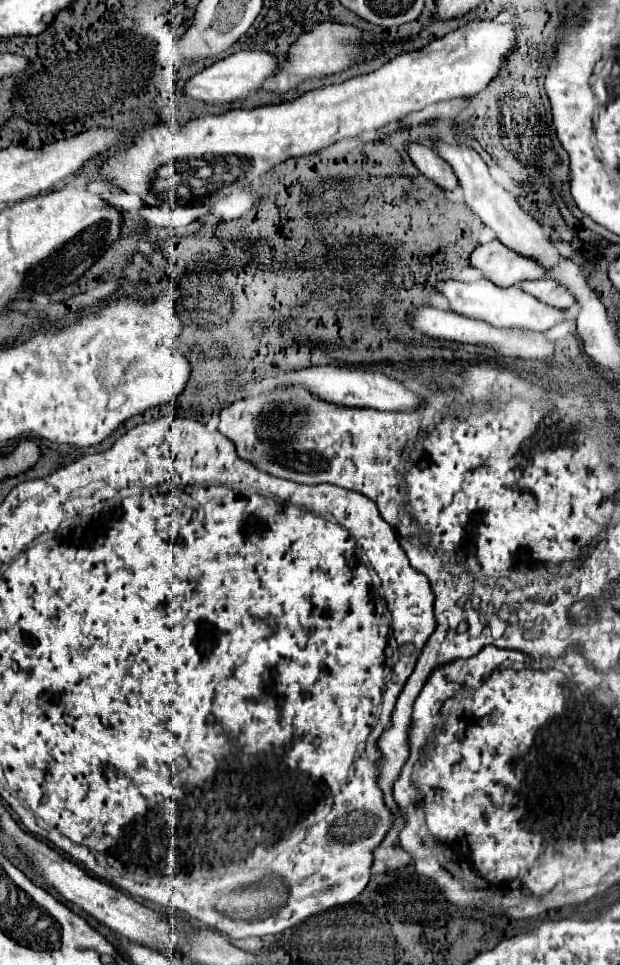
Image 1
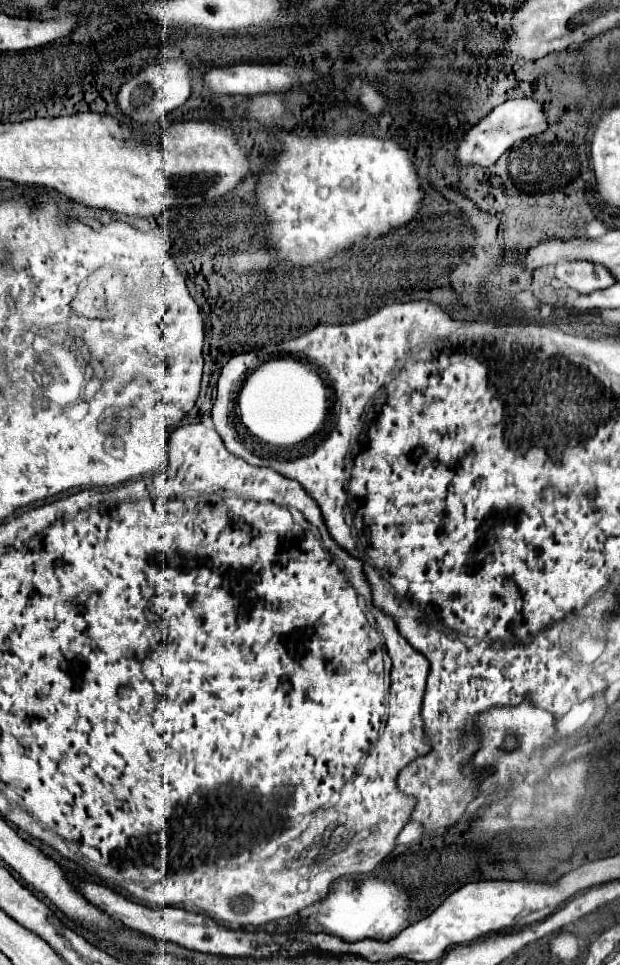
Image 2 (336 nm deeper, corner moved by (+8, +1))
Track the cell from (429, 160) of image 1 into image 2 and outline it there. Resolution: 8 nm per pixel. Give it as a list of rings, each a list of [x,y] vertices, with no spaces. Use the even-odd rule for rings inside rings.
[[[520,97],[520,99],[512,99],[506,101],[502,105],[498,105],[488,117],[484,117],[478,125],[474,125],[466,137],[460,141],[456,157],[458,161],[468,167],[468,165],[482,165],[482,167],[490,167],[494,165],[516,141],[528,139],[532,135],[544,133],[548,129],[546,123],[546,115],[542,105],[532,99],[532,97]]]

